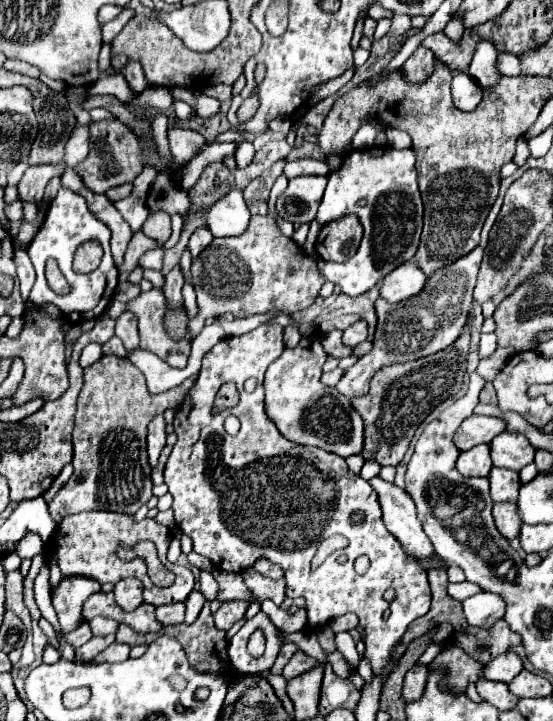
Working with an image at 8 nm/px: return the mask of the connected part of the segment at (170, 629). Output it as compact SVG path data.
M204 604L196 622L166 626L160 634L170 634L176 640L180 640L188 662L196 672L216 670L218 674L228 674L232 682L238 680L238 676L230 672L232 666L228 666L226 632L214 626L214 616L208 604Z

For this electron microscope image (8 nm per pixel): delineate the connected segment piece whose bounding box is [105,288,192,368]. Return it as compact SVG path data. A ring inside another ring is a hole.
M152 288L148 292L142 292L140 296L136 296L134 300L128 303L121 303L116 299L112 299L105 311L105 314L112 319L117 319L123 311L134 312L138 318L138 330L140 330L140 348L142 350L150 350L154 352L158 358L162 358L166 364L170 364L172 368L184 368L190 356L190 332L186 332L184 340L172 340L172 336L168 336L168 330L164 328L164 312L168 312L168 304L164 300L164 292L158 288Z

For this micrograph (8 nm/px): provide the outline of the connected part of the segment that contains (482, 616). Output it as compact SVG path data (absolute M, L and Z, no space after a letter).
M480 592L464 602L464 614L468 618L468 624L488 628L492 626L502 614L504 614L504 598L496 596L494 592Z

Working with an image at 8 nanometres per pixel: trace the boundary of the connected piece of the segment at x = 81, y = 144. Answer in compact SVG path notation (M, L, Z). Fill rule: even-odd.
M76 126L70 140L66 142L66 164L74 168L88 156L88 126Z

